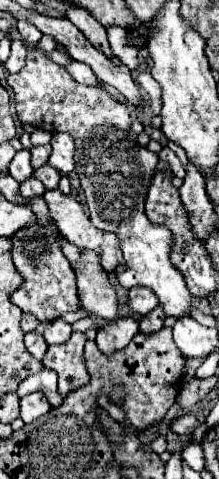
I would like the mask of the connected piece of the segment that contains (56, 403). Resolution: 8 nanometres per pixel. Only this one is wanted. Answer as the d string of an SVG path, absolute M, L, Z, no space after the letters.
M42 369L36 375L32 375L30 379L26 379L20 387L18 387L18 395L24 397L32 391L42 391L46 395L46 399L50 401L52 407L60 407L66 399L66 395L58 393L58 375L50 369Z

